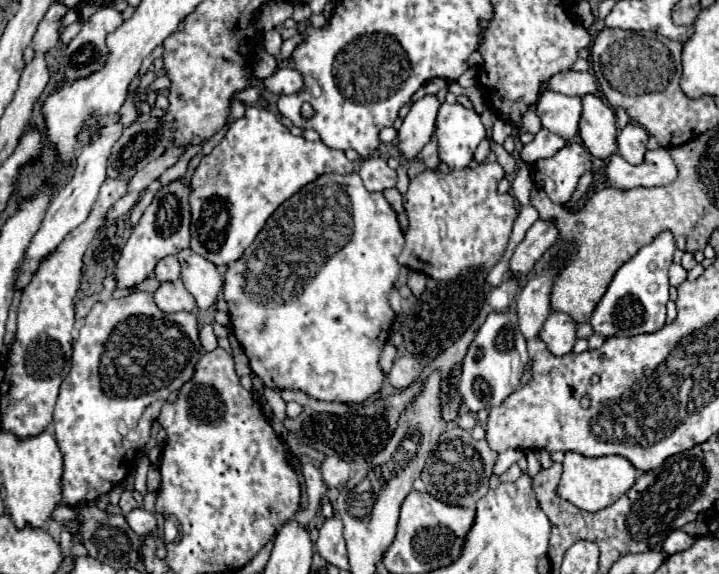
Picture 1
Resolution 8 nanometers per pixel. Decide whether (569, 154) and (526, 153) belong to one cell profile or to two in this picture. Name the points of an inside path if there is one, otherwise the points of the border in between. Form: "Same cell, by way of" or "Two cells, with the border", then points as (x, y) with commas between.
Two cells, with the border (532, 167), (539, 160), (546, 160), (554, 156), (569, 142)

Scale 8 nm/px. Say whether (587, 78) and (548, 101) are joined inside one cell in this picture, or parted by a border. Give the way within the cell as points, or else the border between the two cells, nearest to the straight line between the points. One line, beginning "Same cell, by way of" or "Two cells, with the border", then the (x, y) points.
Two cells, with the border (545, 88), (552, 90), (553, 92), (559, 92), (559, 94), (565, 94), (565, 96), (580, 97)

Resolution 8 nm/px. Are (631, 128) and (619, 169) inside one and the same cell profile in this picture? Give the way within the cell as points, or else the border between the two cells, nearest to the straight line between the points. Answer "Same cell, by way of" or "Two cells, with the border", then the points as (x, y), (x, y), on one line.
Two cells, with the border (618, 153), (625, 160), (627, 160), (628, 163), (642, 164), (645, 152), (648, 151)

